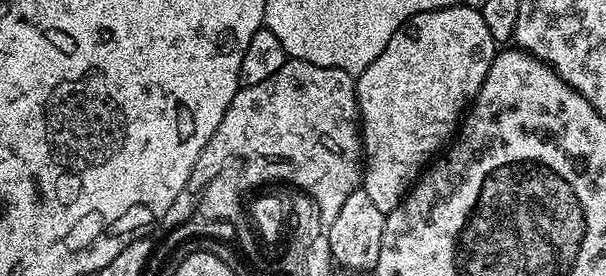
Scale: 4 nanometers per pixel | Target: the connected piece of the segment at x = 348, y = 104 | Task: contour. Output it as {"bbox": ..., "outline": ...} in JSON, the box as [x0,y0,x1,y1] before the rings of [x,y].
{"bbox":[215,59,362,220],"outline":[[[285,59],[283,66],[274,74],[270,74],[270,78],[266,78],[266,82],[258,82],[249,88],[241,87],[222,118],[215,139],[224,143],[219,152],[221,157],[228,156],[230,152],[257,152],[258,150],[264,160],[271,160],[278,164],[280,160],[279,172],[283,176],[289,176],[291,180],[296,180],[296,184],[304,184],[304,188],[308,188],[308,192],[312,192],[312,196],[316,196],[316,200],[320,200],[320,204],[324,208],[324,216],[328,216],[331,220],[338,218],[338,210],[342,210],[346,198],[350,198],[350,194],[357,191],[362,180],[362,125],[360,123],[360,105],[356,103],[356,81],[351,74],[341,68],[314,66],[305,60]]]}

